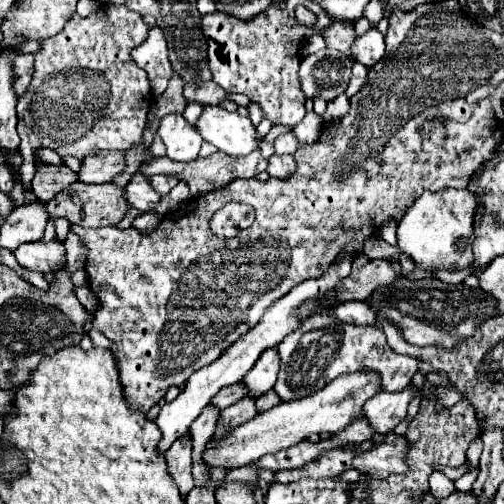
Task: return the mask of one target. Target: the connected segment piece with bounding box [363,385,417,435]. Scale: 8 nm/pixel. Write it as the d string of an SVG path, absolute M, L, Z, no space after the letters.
M411 385L399 393L377 393L363 405L363 419L367 419L373 433L387 435L391 433L405 417L407 417L407 405L413 399L417 387Z

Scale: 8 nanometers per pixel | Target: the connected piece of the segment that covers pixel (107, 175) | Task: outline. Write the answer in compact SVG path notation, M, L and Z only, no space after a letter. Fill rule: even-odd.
M101 151L97 155L89 155L81 161L81 169L77 171L79 181L83 183L111 183L115 175L125 169L125 153L123 151Z

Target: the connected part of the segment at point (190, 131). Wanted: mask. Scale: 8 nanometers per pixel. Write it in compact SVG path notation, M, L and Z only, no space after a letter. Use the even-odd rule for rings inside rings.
M165 115L159 123L157 135L163 139L167 147L167 157L171 161L197 159L199 147L203 143L195 127L189 125L183 115Z

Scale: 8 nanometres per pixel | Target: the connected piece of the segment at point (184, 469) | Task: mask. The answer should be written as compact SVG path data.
M183 435L177 439L171 449L165 453L167 471L171 471L171 477L175 485L179 487L181 495L185 497L193 489L193 477L191 477L191 439L189 435Z

